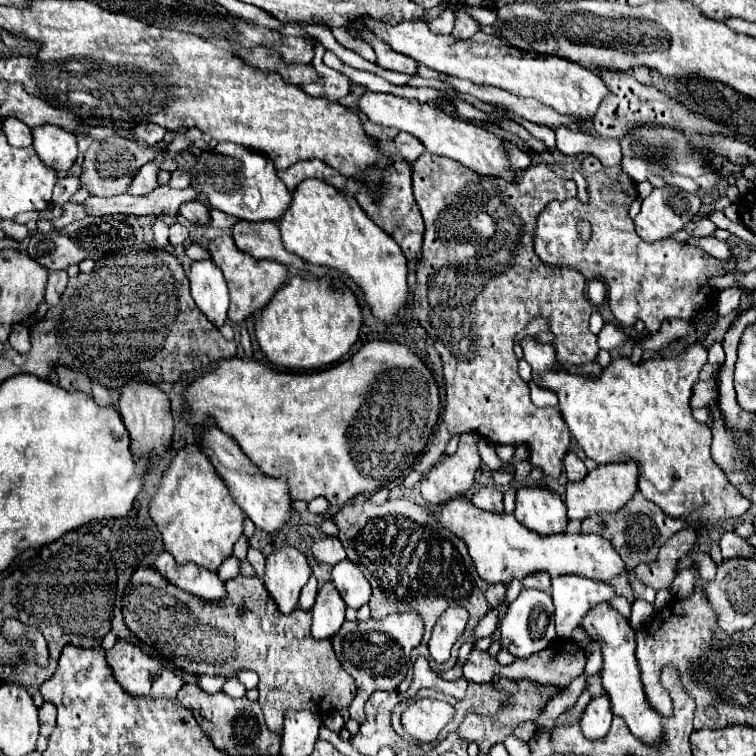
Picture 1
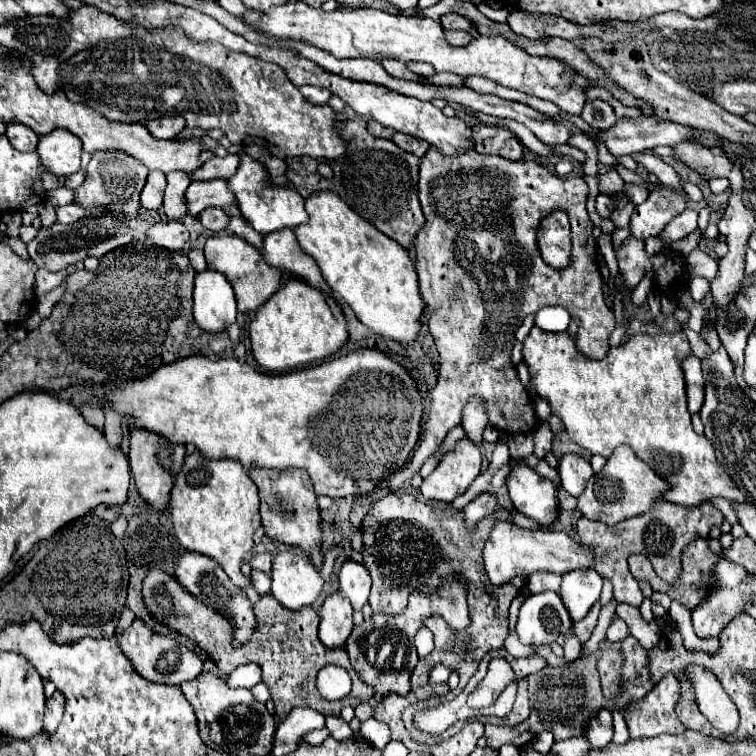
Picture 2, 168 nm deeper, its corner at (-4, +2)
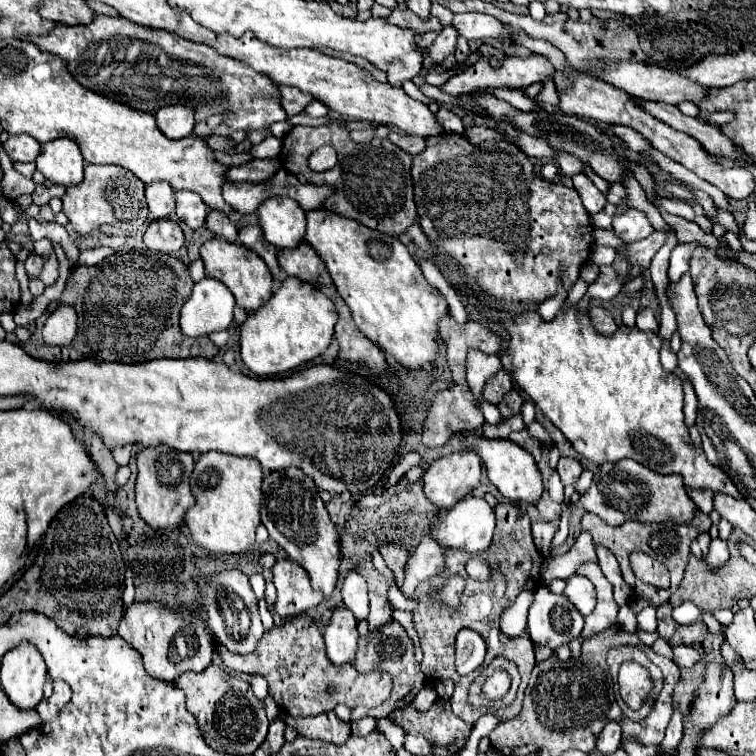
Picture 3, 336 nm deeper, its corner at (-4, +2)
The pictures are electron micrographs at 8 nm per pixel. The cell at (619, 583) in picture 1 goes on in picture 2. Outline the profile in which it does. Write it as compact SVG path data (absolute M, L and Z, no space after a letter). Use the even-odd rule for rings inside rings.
M659 501L653 511L639 517L625 519L613 527L607 527L601 521L591 521L581 517L577 521L577 535L585 547L595 549L593 569L599 571L601 577L607 577L613 583L615 599L619 603L629 603L639 607L643 603L643 593L635 577L627 569L627 557L633 553L645 553L653 563L657 575L665 583L673 585L681 577L681 551L685 549L685 545L689 545L697 537L709 537L711 527L721 523L723 523L721 511L707 501L697 507L681 507L669 501Z

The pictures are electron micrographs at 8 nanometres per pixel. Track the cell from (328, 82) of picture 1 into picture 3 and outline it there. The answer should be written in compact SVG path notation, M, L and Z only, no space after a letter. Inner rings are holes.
M279 87L281 91L281 105L289 117L301 113L311 101L313 95L303 95L303 91L297 91L297 87Z

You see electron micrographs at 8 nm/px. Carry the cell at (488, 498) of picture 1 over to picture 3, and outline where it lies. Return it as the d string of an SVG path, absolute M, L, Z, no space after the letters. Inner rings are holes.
M469 495L461 499L459 503L455 503L451 511L431 521L433 521L433 537L437 539L441 547L455 547L455 549L463 549L469 553L481 553L491 545L491 537L495 529L495 511L483 497Z

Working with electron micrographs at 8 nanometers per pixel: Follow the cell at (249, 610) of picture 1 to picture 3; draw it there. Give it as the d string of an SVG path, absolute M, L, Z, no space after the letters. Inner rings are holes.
M307 613L287 619L283 627L273 627L271 631L265 631L261 641L257 643L257 649L251 655L229 653L221 643L217 643L217 653L229 671L263 675L269 683L269 693L277 701L279 709L293 717L313 717L325 711L333 711L337 703L345 703L349 709L357 705L365 705L371 709L387 701L391 693L389 673L373 671L369 675L361 675L349 663L331 663L325 653L323 635L317 623ZM329 687L335 687L337 691L325 693Z

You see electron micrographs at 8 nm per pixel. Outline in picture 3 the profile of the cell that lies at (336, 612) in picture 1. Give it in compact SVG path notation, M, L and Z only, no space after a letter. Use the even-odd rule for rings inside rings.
M339 607L333 611L329 623L323 629L327 655L335 665L343 665L353 661L357 653L357 621L353 613L345 607Z

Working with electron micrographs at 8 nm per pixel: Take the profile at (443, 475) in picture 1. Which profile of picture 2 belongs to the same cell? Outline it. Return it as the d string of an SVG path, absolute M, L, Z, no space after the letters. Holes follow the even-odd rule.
M461 439L453 451L449 451L435 471L423 479L421 495L425 499L451 503L457 495L465 493L467 487L481 471L481 453L475 443Z

